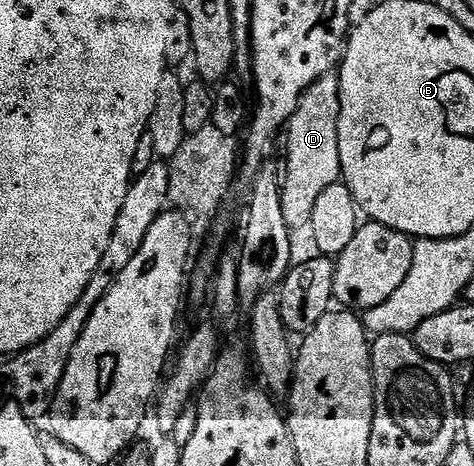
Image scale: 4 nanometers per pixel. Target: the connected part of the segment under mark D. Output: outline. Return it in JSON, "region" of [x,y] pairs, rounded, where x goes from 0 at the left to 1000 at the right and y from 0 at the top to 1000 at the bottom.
{"region":[[[707,155],[673,165],[633,208],[633,227],[603,270],[608,285],[608,356],[595,363],[595,461],[603,461],[608,489],[627,496],[641,485],[656,485],[662,461],[662,436],[688,401],[719,386],[717,335],[713,333],[713,255],[717,253],[717,170]]]}

